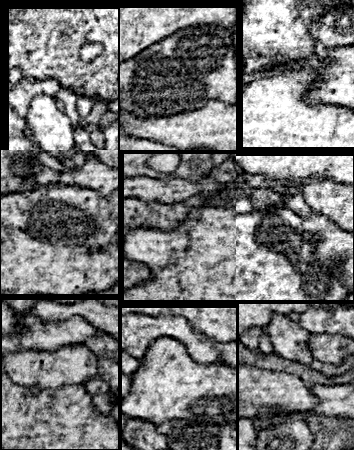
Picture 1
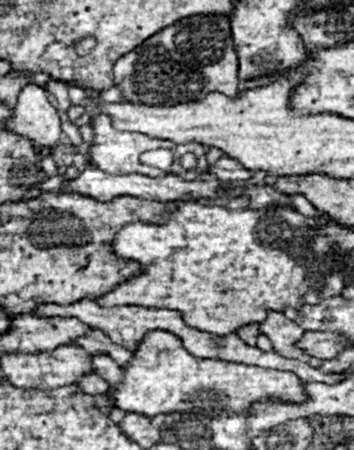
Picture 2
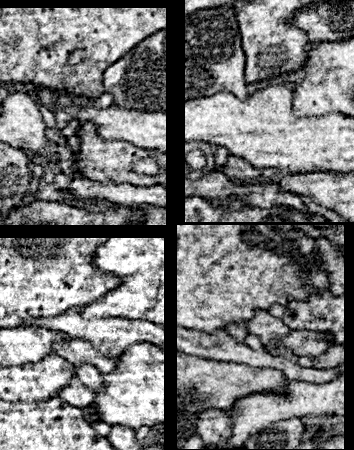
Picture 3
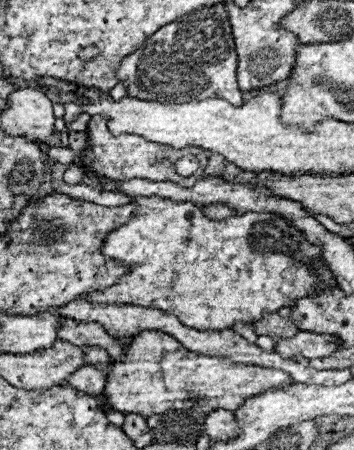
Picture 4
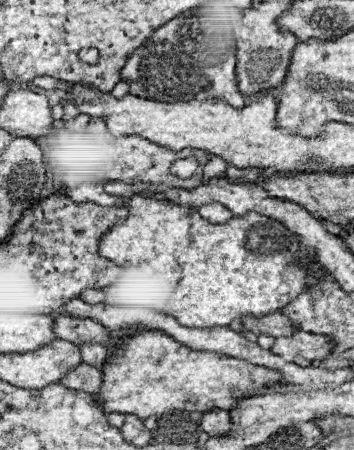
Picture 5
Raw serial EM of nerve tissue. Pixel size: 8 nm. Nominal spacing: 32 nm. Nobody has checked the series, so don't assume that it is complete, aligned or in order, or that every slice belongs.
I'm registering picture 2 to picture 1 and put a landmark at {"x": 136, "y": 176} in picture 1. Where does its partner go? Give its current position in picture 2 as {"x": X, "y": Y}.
{"x": 130, "y": 172}

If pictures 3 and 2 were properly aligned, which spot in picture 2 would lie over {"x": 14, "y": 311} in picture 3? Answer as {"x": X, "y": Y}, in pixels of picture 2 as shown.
{"x": 27, "y": 299}

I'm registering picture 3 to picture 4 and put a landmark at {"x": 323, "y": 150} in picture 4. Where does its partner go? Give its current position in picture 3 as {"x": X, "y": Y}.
{"x": 330, "y": 147}

